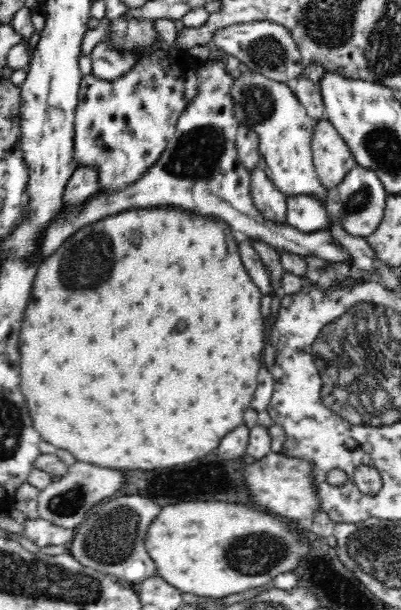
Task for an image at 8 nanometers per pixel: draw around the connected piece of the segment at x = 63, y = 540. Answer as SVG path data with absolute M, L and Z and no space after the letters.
M45 519L27 520L24 532L26 538L31 540L37 547L68 546L73 541L74 530L59 527Z

